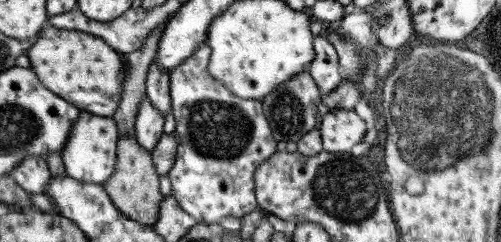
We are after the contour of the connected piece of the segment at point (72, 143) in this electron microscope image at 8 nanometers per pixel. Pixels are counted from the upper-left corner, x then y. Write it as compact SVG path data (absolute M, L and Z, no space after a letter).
M79 110L60 151L64 175L80 182L103 185L114 170L117 138L117 126L111 116L101 117Z

